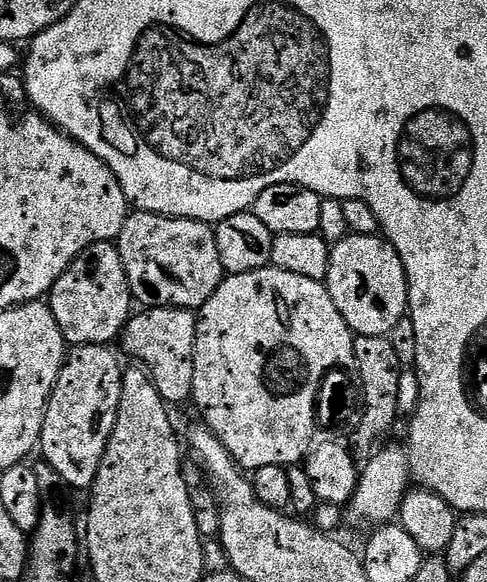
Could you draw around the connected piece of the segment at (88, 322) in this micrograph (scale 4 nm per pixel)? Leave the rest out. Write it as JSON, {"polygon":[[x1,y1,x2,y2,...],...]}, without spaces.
{"polygon":[[113,242,94,243,70,263,68,270,54,283,50,294,52,314,69,346,106,345,123,334,129,317,133,316,134,298,126,279,119,248]]}

